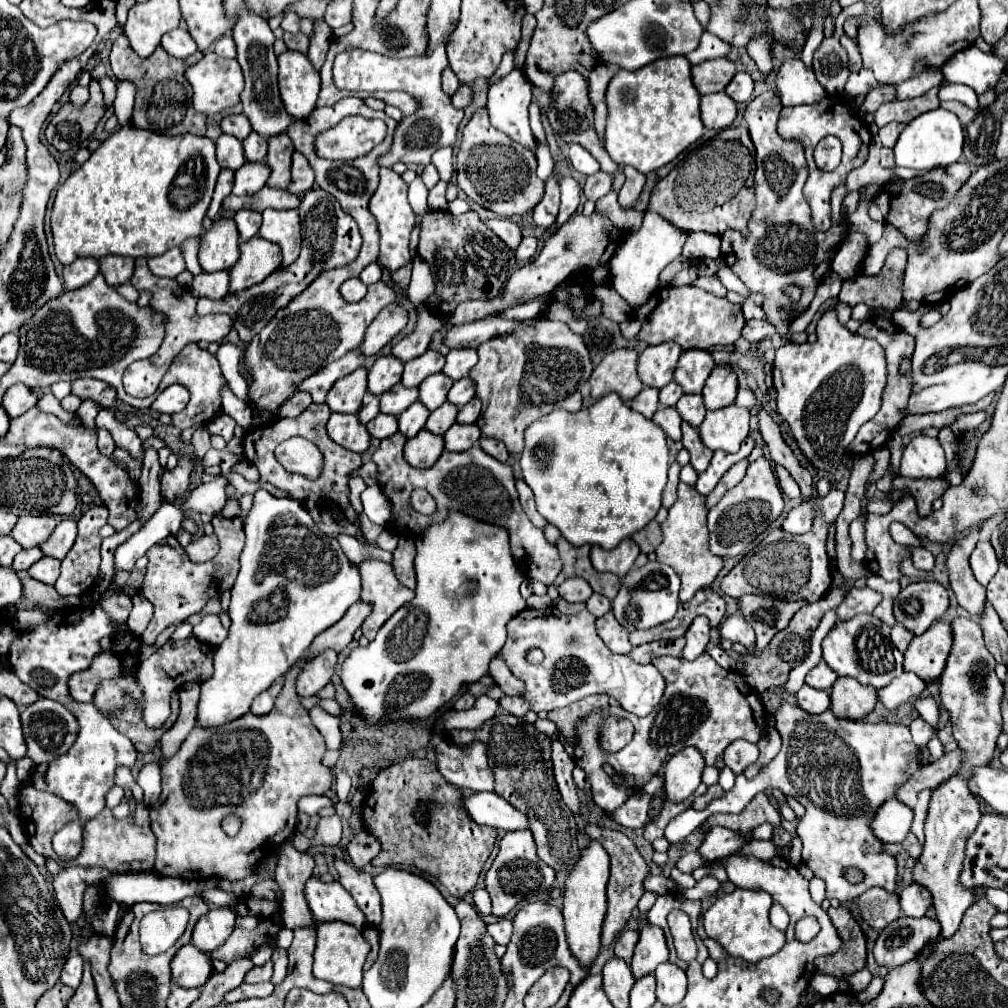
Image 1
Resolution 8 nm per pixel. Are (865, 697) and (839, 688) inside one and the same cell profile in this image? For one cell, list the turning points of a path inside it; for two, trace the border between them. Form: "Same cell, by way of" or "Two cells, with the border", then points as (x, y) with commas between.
Same cell, by way of (849, 695)

